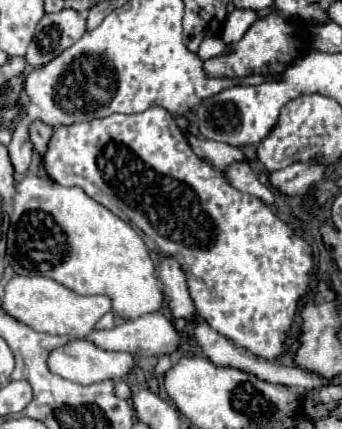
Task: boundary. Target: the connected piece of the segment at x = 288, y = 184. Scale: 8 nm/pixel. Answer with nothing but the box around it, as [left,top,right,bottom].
[269,161,325,195]

